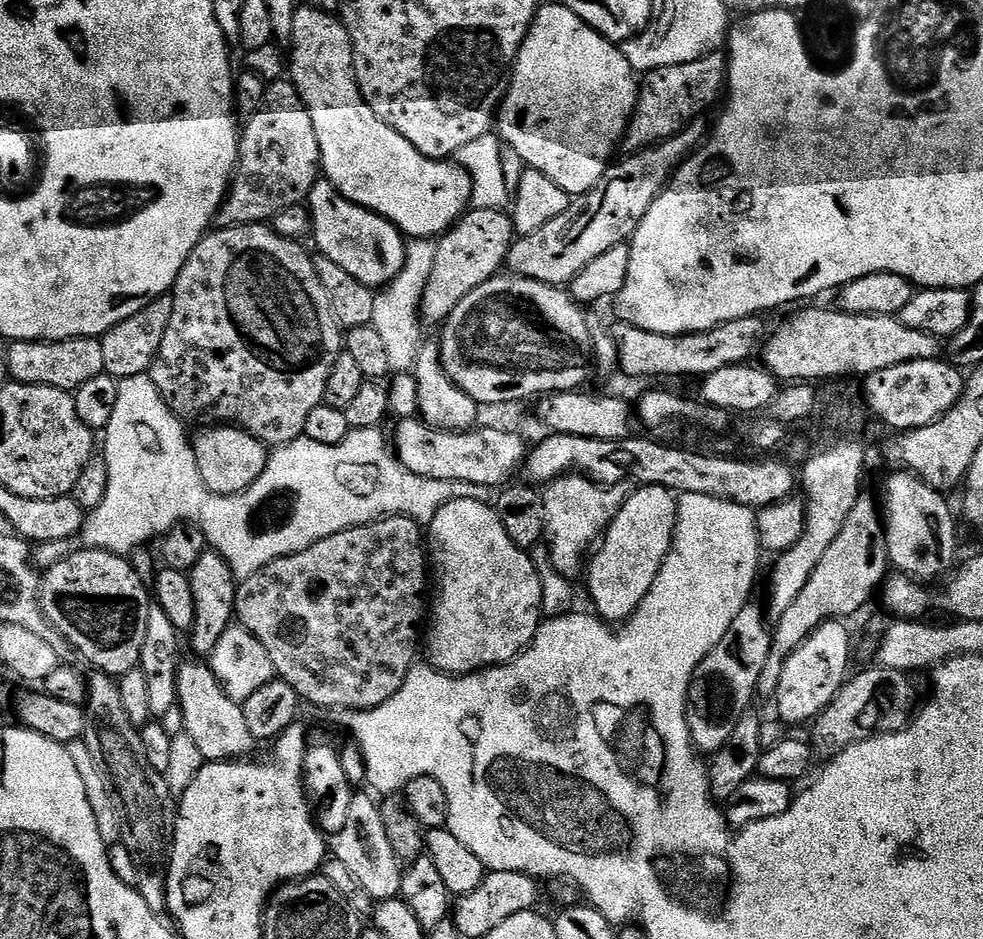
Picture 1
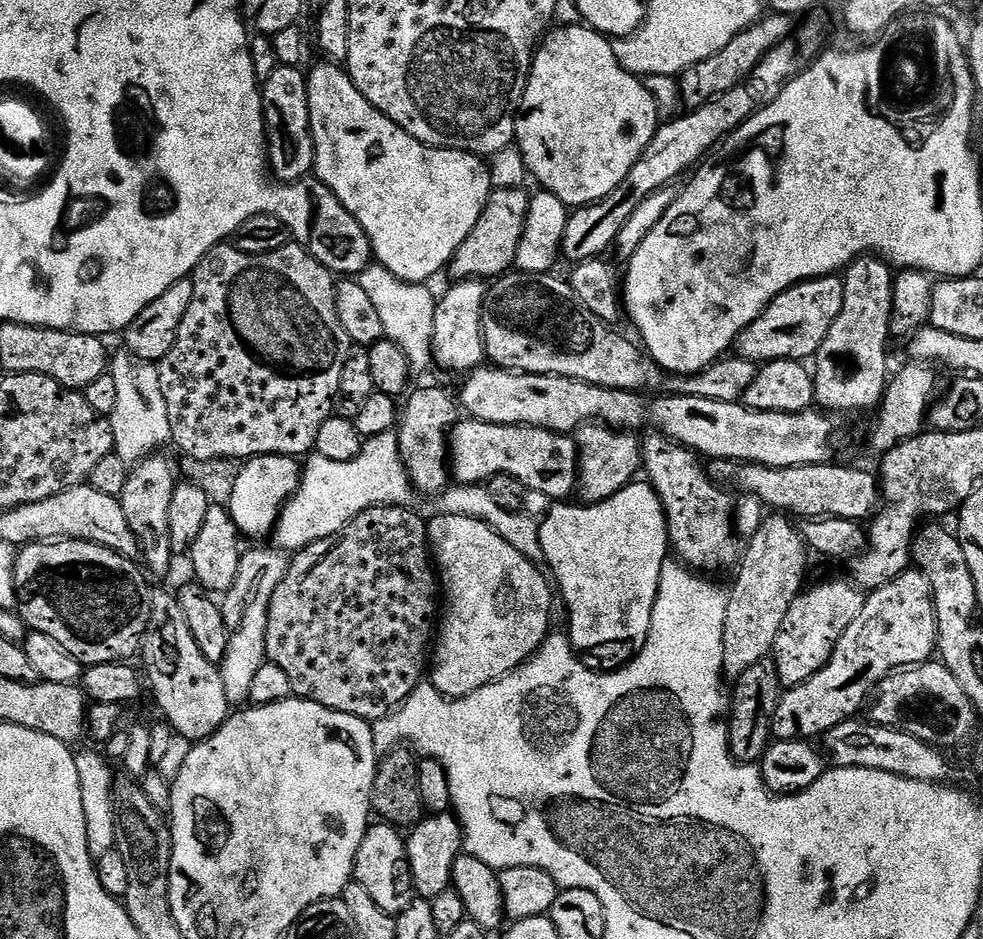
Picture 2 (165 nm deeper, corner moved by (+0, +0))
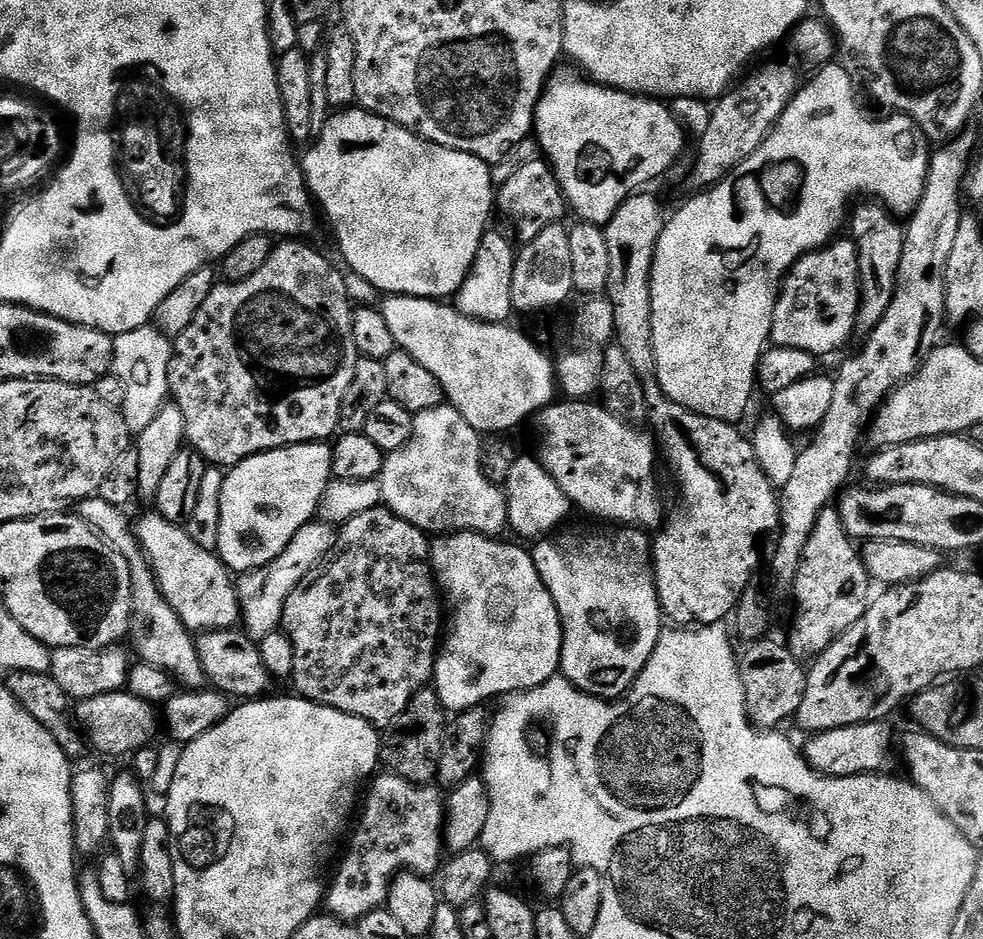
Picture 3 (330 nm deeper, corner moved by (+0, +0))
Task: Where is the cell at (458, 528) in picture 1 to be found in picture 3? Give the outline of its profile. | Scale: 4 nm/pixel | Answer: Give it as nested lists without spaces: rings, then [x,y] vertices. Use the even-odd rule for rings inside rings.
[[[453,532],[451,534],[440,534],[431,541],[430,563],[432,574],[436,577],[436,583],[443,599],[446,601],[446,608],[452,611],[452,621],[447,621],[446,635],[438,648],[436,658],[436,670],[434,673],[434,687],[440,704],[449,713],[455,714],[464,712],[468,708],[478,708],[487,705],[487,700],[492,700],[495,696],[507,698],[514,692],[525,692],[534,686],[542,686],[549,678],[560,672],[560,655],[562,654],[562,642],[564,641],[564,628],[560,624],[560,615],[554,606],[554,598],[550,598],[550,590],[542,582],[538,570],[532,561],[532,553],[526,547],[519,548],[516,544],[503,544],[503,539],[490,536],[479,536],[476,532]]]

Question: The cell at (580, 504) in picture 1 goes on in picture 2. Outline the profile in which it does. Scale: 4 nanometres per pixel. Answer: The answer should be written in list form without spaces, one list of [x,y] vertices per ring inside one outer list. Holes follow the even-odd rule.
[[[593,422],[583,424],[574,433],[576,450],[580,454],[580,470],[578,473],[578,496],[584,504],[597,504],[622,490],[626,485],[633,483],[642,472],[642,444],[635,440],[633,433],[619,428],[610,428],[606,424]]]

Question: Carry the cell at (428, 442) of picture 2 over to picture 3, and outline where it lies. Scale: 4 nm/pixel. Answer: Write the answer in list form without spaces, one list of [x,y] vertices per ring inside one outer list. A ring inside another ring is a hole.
[[[445,402],[434,410],[422,410],[412,417],[414,430],[410,442],[397,452],[385,455],[384,465],[378,477],[383,507],[389,508],[398,518],[418,526],[426,534],[451,534],[453,532],[476,532],[479,536],[493,538],[508,528],[508,501],[501,485],[491,484],[482,474],[480,465],[481,433],[476,431],[458,410]]]

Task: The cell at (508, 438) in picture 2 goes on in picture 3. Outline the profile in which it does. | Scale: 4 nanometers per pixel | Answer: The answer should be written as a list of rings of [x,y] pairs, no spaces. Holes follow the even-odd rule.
[[[564,398],[549,404],[535,417],[534,423],[540,431],[540,464],[551,474],[554,482],[562,486],[562,494],[566,494],[577,509],[581,508],[600,520],[617,520],[615,523],[620,526],[659,529],[665,523],[666,511],[664,496],[660,493],[660,476],[656,473],[658,445],[655,439],[647,431],[635,432],[623,415],[609,410],[603,403],[592,402],[588,398]]]

